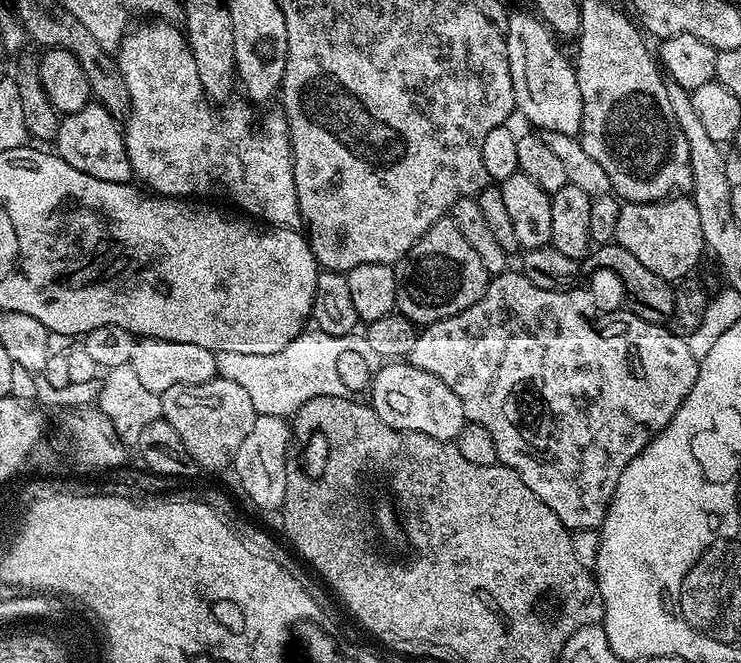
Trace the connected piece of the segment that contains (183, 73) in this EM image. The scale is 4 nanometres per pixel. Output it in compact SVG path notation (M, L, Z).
M152 18L147 22L149 24L140 24L137 28L136 25L129 27L114 56L128 91L128 125L125 123L122 131L133 177L158 196L204 198L208 188L213 188L216 192L225 192L241 208L237 208L241 213L257 221L281 228L299 225L300 207L292 173L292 139L284 115L279 111L270 113L261 122L259 132L252 125L253 109L247 103L228 102L219 112L216 109L219 107L213 106L200 88L198 66L187 36L167 19Z

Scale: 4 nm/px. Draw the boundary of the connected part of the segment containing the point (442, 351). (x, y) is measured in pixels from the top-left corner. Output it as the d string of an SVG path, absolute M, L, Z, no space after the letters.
M509 270L501 272L499 276L489 279L488 289L482 294L482 298L478 298L478 302L474 302L474 306L470 306L466 310L462 310L458 314L454 314L450 318L442 318L435 320L433 324L423 325L416 333L416 341L414 347L410 349L410 354L406 357L407 363L418 366L418 370L426 370L430 374L434 374L438 378L442 378L442 382L446 382L446 386L450 386L450 390L454 390L454 394L458 394L458 402L462 402L462 410L464 411L465 421L477 424L478 426L486 426L486 430L490 430L490 438L494 438L494 446L496 447L496 459L499 463L504 464L507 468L512 468L518 474L518 478L522 478L522 482L526 482L526 486L530 486L530 490L534 490L534 494L538 494L538 498L542 498L542 502L546 502L546 506L550 506L550 510L554 510L554 514L558 514L560 521L570 530L590 531L599 529L603 524L610 502L614 498L614 490L618 486L618 478L622 478L622 470L626 470L626 466L630 466L630 462L642 449L652 441L652 437L657 436L664 427L670 422L670 418L674 418L674 414L678 410L678 406L682 406L682 402L686 398L686 394L690 394L690 390L694 390L694 382L698 378L698 370L700 369L700 361L694 358L694 354L690 354L690 346L687 339L682 336L675 336L668 327L663 324L651 324L642 318L638 318L633 312L621 310L621 312L607 312L604 308L596 305L596 300L588 292L583 292L583 287L577 286L569 292L555 292L554 290L541 290L540 287L534 286L534 282L530 282L530 278L526 278L523 272L519 270Z

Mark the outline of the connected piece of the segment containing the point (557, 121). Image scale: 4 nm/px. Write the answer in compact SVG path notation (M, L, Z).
M513 11L509 15L508 31L504 37L516 108L536 127L533 129L579 137L582 94L578 94L578 78L573 61L560 53L556 45L557 37L544 25L539 15L528 12Z

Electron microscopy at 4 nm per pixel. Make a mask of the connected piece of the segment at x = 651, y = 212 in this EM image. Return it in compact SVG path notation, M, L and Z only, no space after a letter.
M677 194L654 202L621 203L615 243L630 250L646 270L654 270L654 274L669 282L691 277L700 255L706 252L698 206L694 206L688 194Z

